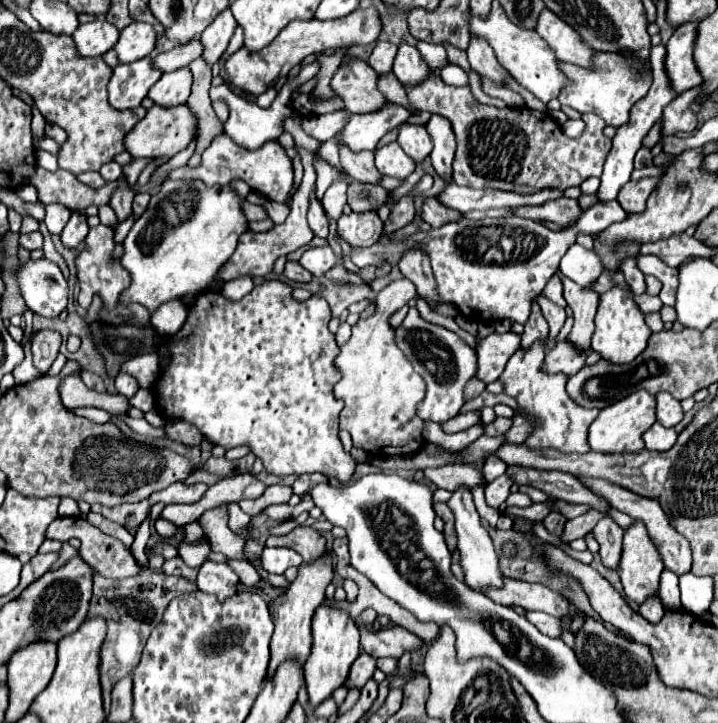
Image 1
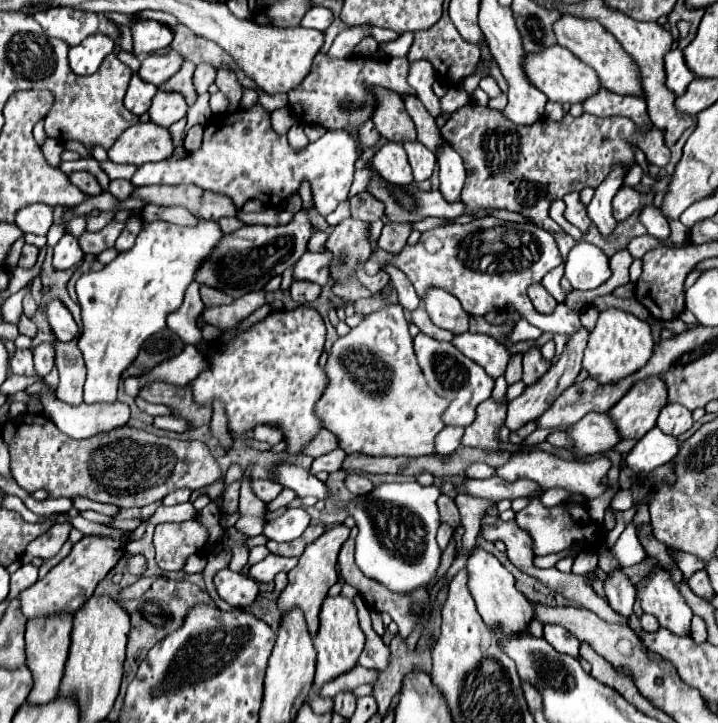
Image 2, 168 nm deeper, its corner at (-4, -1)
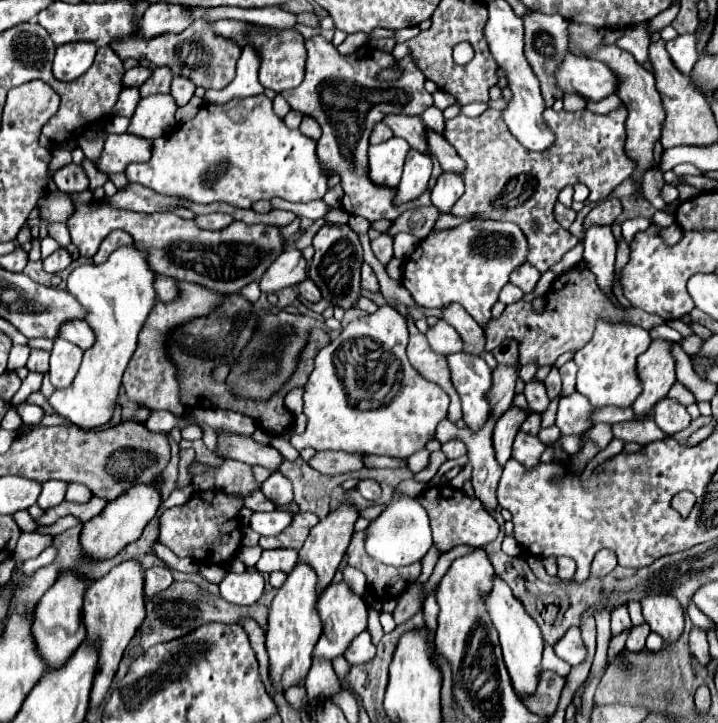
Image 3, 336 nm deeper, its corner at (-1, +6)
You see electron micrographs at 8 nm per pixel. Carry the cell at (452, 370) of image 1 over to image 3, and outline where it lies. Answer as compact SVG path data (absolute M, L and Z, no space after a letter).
M452 354L446 360L448 360L448 368L452 372L452 384L460 396L460 402L462 402L464 422L470 428L480 428L480 424L484 424L484 418L488 418L488 404L484 404L484 392L488 392L488 388L492 386L492 376L490 376L492 372L482 356Z

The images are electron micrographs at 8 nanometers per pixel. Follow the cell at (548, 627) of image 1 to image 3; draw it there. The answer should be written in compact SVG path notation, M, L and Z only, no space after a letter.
M578 626L568 628L564 632L564 636L554 642L554 652L562 660L566 660L570 666L580 664L586 658L586 648L584 648L584 642L580 638L580 628Z

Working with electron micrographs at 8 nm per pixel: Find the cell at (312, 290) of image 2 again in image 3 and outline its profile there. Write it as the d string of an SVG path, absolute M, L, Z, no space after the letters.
M304 280L304 282L300 282L300 284L296 286L296 292L298 292L302 298L306 298L308 302L318 302L318 300L322 298L318 286L316 286L312 280Z

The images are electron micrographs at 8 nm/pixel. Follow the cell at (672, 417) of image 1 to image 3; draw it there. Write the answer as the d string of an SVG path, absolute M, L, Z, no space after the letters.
M662 398L654 406L654 422L662 428L662 432L672 436L690 424L690 414L678 400Z

